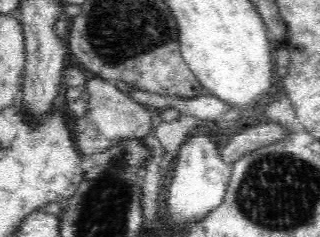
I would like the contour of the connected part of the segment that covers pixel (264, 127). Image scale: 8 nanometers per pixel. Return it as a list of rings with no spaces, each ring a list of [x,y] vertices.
[[[259,122],[247,126],[240,134],[234,135],[219,153],[224,162],[233,163],[245,153],[268,145],[269,142],[280,141],[292,129],[282,127],[277,123],[261,124]]]

